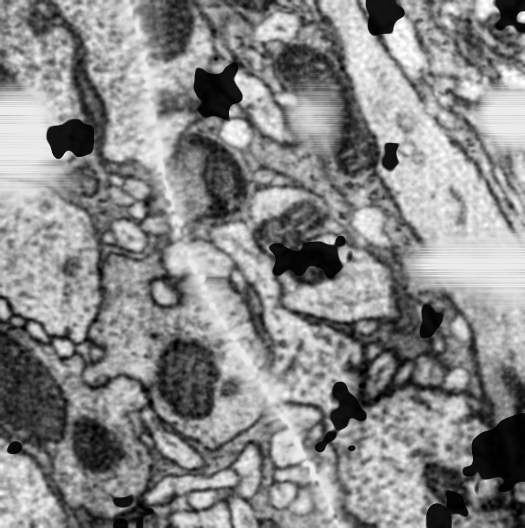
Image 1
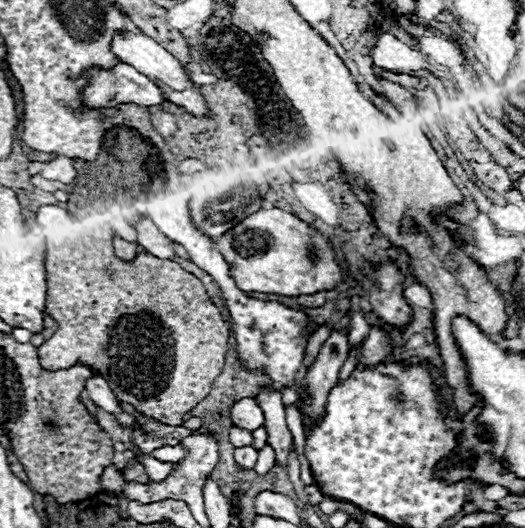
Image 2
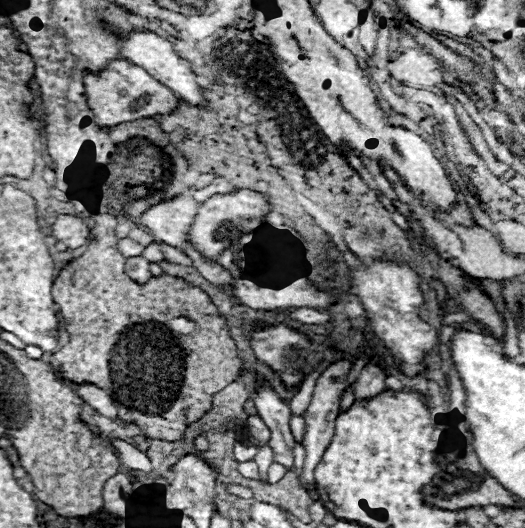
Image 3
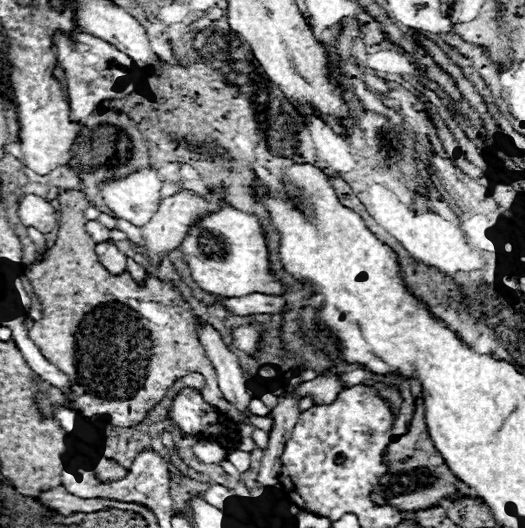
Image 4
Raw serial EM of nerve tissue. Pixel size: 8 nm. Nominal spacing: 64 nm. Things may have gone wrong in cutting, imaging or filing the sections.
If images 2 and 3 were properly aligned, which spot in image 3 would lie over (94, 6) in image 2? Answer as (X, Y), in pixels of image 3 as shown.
(120, 15)

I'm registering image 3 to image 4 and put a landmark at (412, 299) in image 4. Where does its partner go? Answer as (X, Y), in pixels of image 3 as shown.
(442, 304)

